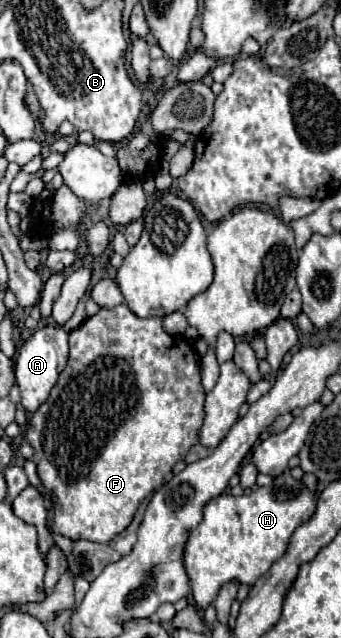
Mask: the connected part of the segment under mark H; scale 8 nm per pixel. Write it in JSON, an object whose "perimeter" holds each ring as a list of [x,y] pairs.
{"perimeter":[[[289,472],[251,494],[231,496],[229,492],[223,492],[209,500],[203,508],[203,520],[189,534],[183,552],[195,606],[205,610],[213,604],[219,588],[229,580],[253,586],[285,554],[293,530],[305,524],[315,508],[317,494],[309,492],[301,480],[291,478]]]}

